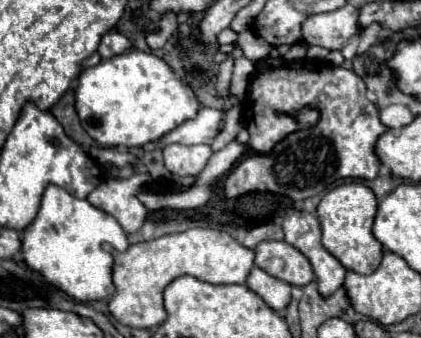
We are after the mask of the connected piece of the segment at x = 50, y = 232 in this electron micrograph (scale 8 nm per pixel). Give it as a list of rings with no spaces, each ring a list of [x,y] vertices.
[[[51,184],[43,192],[41,206],[39,206],[35,220],[23,230],[21,254],[23,254],[23,260],[29,268],[37,270],[47,282],[51,282],[53,286],[57,286],[59,290],[69,294],[73,300],[93,302],[93,300],[105,300],[105,298],[113,296],[113,292],[115,292],[115,286],[113,286],[113,280],[111,280],[113,256],[107,250],[103,250],[105,244],[113,246],[113,250],[119,250],[119,252],[129,248],[127,234],[123,232],[119,222],[113,216],[105,214],[103,210],[91,206],[87,200],[79,200],[79,198],[71,196],[67,190]]]

